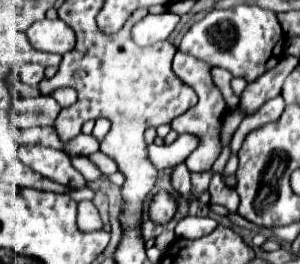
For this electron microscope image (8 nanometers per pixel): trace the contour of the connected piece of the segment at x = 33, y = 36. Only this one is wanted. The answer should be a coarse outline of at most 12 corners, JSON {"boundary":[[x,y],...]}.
{"boundary":[[59,18],[36,21],[25,34],[33,48],[61,56],[75,46]]}

